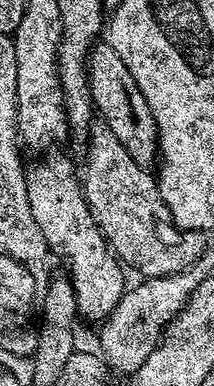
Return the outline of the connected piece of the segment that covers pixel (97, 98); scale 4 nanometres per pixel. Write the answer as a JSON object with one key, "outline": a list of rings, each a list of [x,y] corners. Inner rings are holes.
{"outline":[[[99,42],[90,51],[88,71],[90,73],[90,93],[101,123],[106,124],[108,130],[112,130],[112,134],[116,134],[116,138],[120,138],[124,150],[128,150],[128,154],[132,154],[132,158],[141,168],[149,169],[160,156],[158,127],[156,118],[152,118],[152,110],[144,98],[144,94],[140,94],[140,86],[136,86],[136,78],[132,78],[132,73],[128,71],[128,66],[124,66],[120,54],[116,54],[116,50],[112,50],[112,46],[108,42]]]}

